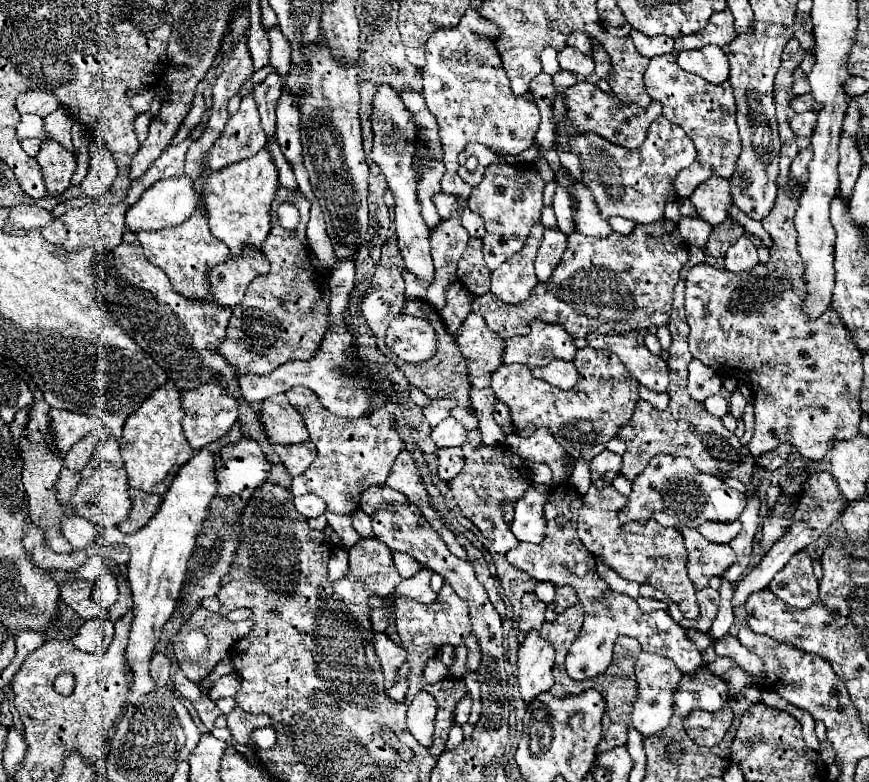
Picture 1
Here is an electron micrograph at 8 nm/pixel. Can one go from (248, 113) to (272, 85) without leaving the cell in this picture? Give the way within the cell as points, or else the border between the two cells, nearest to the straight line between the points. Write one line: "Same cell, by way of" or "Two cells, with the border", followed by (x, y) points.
Two cells, with the border (253, 93), (254, 99), (256, 100), (258, 106), (258, 111), (260, 112), (261, 124), (264, 133), (267, 135), (268, 139)

